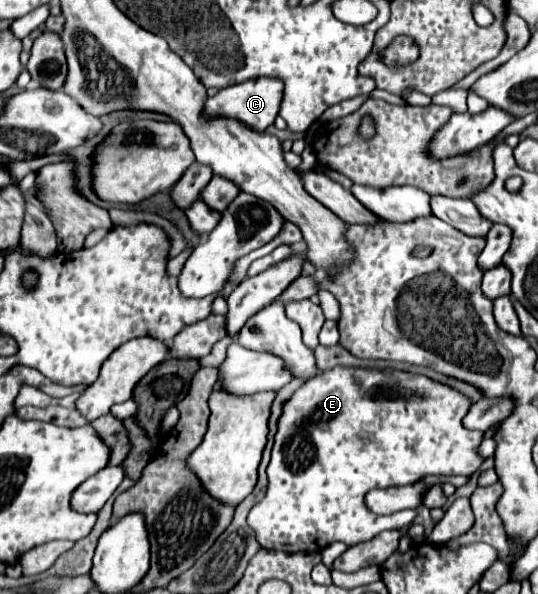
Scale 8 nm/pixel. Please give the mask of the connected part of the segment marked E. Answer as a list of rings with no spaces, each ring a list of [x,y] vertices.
[[[337,366],[305,382],[283,404],[271,462],[267,466],[267,494],[251,508],[247,516],[247,524],[253,528],[257,542],[269,550],[319,552],[323,544],[345,542],[347,546],[353,546],[371,540],[385,530],[401,530],[415,519],[415,510],[378,516],[365,508],[363,496],[373,488],[415,484],[427,474],[473,474],[483,462],[483,458],[477,454],[483,432],[465,430],[461,426],[461,418],[467,414],[467,410],[469,400],[459,392],[429,380],[427,376],[399,370]]]

